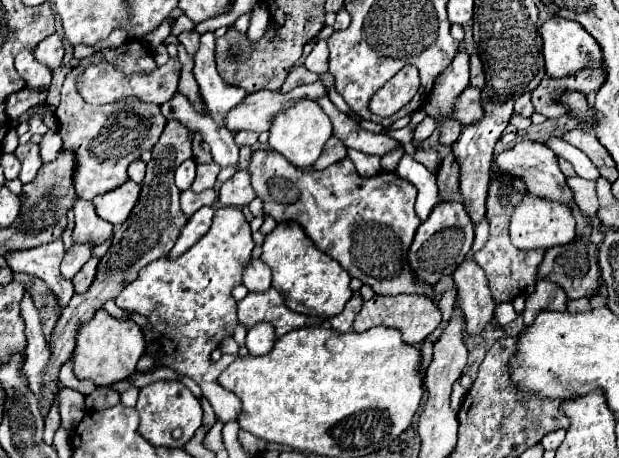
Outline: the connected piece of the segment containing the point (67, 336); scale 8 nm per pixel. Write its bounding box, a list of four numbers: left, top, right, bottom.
[40,120,192,416]

